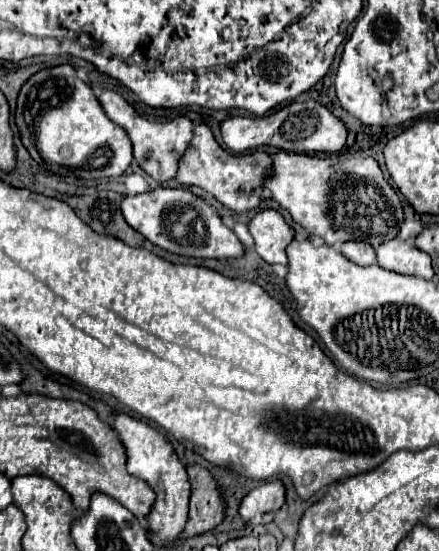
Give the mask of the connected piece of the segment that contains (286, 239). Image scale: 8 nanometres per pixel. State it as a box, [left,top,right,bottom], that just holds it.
[249,209,295,265]

